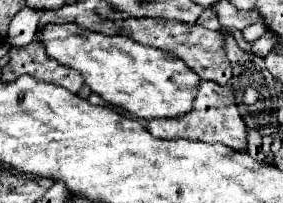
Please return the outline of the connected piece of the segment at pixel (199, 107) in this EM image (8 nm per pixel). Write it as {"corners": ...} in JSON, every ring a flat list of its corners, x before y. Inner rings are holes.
{"corners":[[201,82,193,112,183,116,183,120,153,120,147,122,147,130,161,140,201,140,201,142,221,142,237,152,247,152,247,126,239,114,235,94,231,86,219,86,215,82]]}

